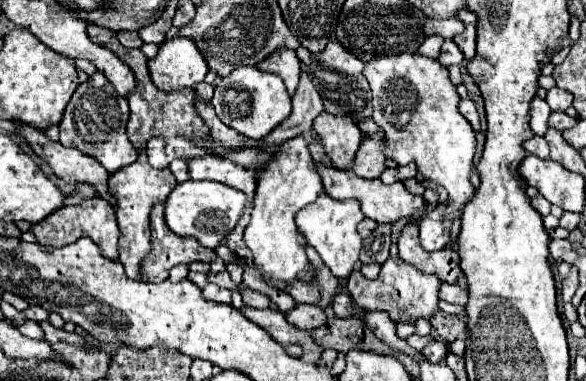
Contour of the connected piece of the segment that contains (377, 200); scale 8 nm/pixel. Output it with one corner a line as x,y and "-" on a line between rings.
316,164
316,170
324,182
324,190
330,198
334,200
348,200
348,198
356,198
362,204
362,212
364,216
376,220
376,222
396,222
400,218
410,218
410,220
418,220
420,214
426,210
426,204
422,200
422,196
414,196
410,194
402,182
394,182
390,186
386,186
380,178
374,180
366,180
360,176
354,176
354,172
350,170
336,170
332,166
326,164

